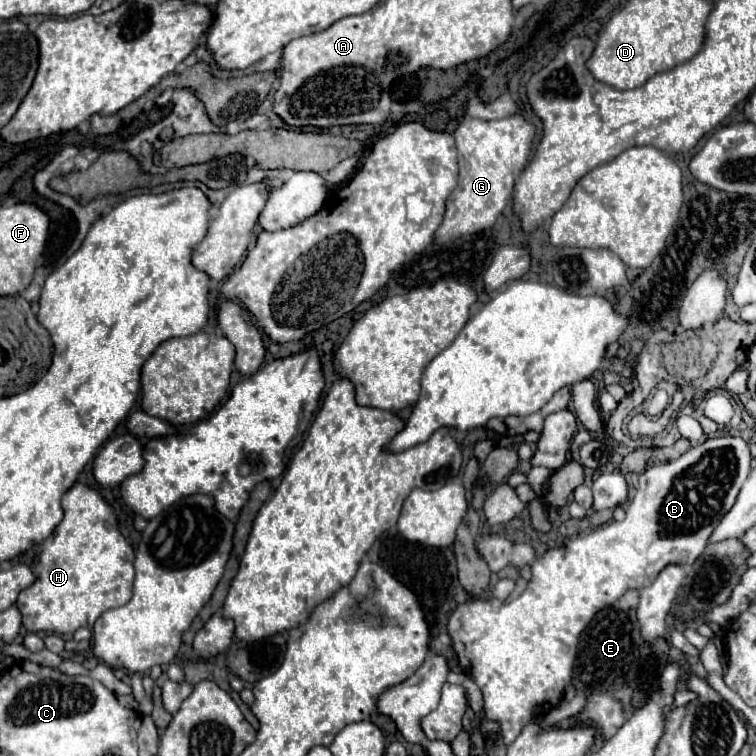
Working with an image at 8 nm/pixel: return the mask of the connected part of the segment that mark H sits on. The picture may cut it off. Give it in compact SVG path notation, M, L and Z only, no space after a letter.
M74 484L62 496L64 518L52 532L52 536L38 546L36 566L32 566L36 574L36 582L20 592L18 610L22 614L22 626L28 632L56 632L56 634L74 634L78 628L92 628L96 618L110 610L124 606L132 598L132 582L134 582L134 550L118 532L118 520L114 510L104 502L104 498L88 488L86 484Z

